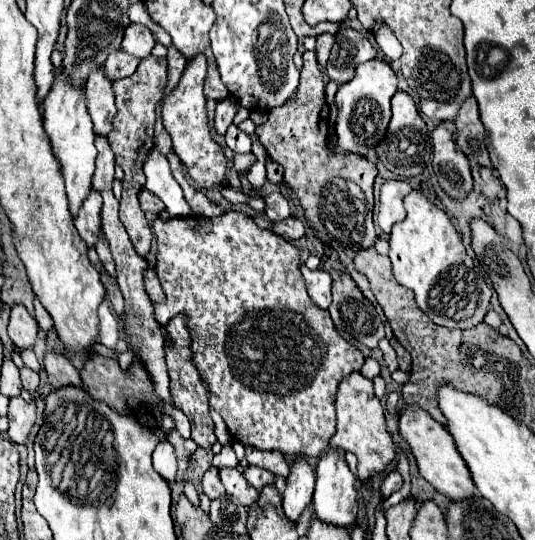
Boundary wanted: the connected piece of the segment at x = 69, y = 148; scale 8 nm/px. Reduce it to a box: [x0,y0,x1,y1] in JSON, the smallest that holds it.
[44,69,96,217]

